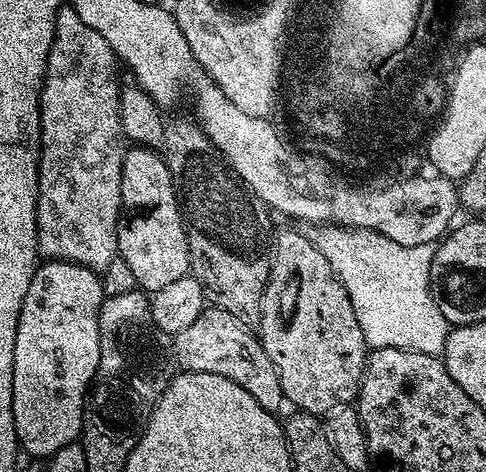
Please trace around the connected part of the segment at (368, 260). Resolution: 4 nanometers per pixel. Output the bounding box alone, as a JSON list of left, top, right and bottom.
[303,224,451,356]

